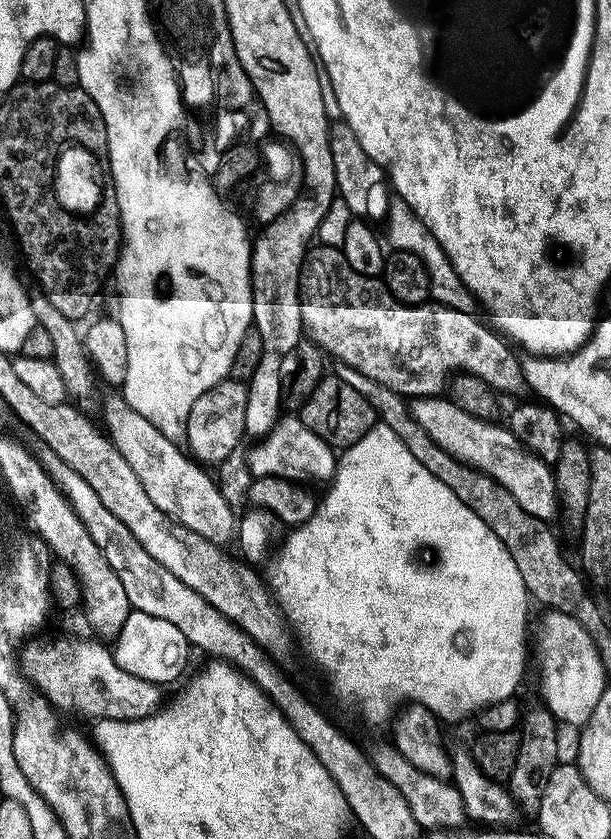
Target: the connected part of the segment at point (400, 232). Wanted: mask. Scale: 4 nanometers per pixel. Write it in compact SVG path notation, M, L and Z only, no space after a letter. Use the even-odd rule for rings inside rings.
M395 194L389 196L388 217L384 220L385 233L383 232L387 247L398 252L409 252L421 259L426 274L429 275L429 294L435 303L445 304L447 308L454 310L472 312L477 307L478 302L462 282L462 278L458 278L450 258L446 258L442 246L436 241L434 234L430 234L428 227L418 218L418 214L414 214L412 207L402 197ZM386 235L388 235L388 240Z

